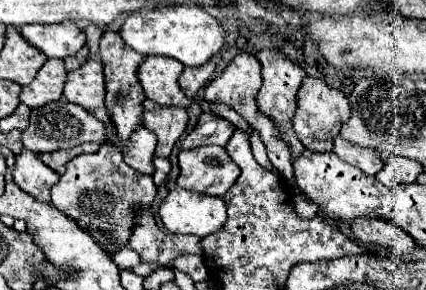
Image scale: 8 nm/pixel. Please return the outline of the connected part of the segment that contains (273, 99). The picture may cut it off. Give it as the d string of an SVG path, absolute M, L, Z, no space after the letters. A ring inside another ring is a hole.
M260 50L256 54L256 58L262 64L262 78L264 78L264 84L258 90L258 94L256 94L258 108L260 108L262 114L266 114L266 116L270 116L274 120L274 124L280 130L280 138L290 144L292 158L296 158L304 150L304 146L300 144L300 140L298 140L298 136L296 136L296 132L292 128L292 116L294 116L294 110L296 110L296 94L300 90L302 80L306 78L306 72L304 72L304 68L300 68L298 64L294 64L280 50Z

